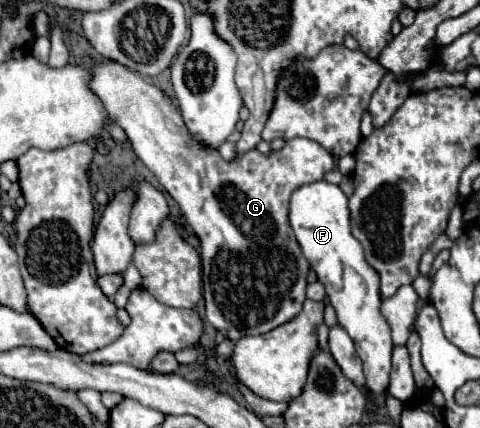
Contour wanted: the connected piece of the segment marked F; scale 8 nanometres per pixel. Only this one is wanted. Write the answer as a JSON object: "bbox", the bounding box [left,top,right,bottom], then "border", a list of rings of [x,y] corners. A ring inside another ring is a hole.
{"bbox":[290,181,394,391],"border":[[[328,181],[302,185],[290,199],[290,225],[304,257],[316,271],[318,281],[322,281],[326,287],[328,299],[338,315],[338,325],[346,329],[356,345],[356,353],[364,363],[368,391],[386,391],[390,383],[390,357],[394,345],[390,339],[390,325],[380,313],[380,275],[368,267],[360,241],[352,237],[348,197],[338,185]]]}

